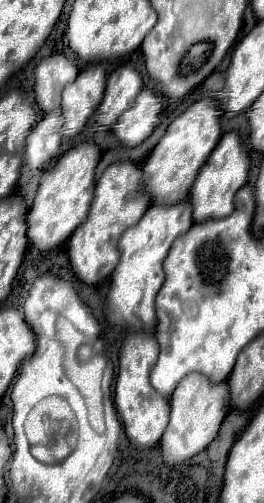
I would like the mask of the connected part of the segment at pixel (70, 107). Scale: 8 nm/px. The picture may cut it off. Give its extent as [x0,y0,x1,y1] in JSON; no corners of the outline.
[63,65,107,137]

